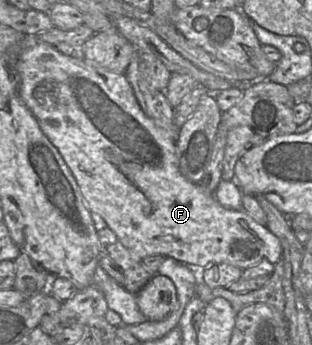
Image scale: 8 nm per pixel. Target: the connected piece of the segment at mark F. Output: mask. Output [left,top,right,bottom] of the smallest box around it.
[16,42,283,270]

